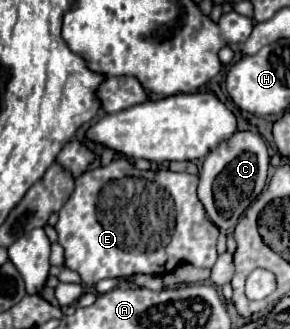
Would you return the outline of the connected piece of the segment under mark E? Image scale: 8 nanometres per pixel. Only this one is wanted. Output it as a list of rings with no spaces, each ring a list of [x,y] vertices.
[[[116,157],[110,165],[86,171],[76,179],[74,191],[60,209],[60,219],[54,225],[58,243],[64,247],[64,267],[76,271],[88,287],[106,277],[170,273],[182,263],[212,267],[216,263],[216,239],[220,231],[206,219],[204,207],[196,197],[196,185],[196,175],[140,171],[126,157]]]

